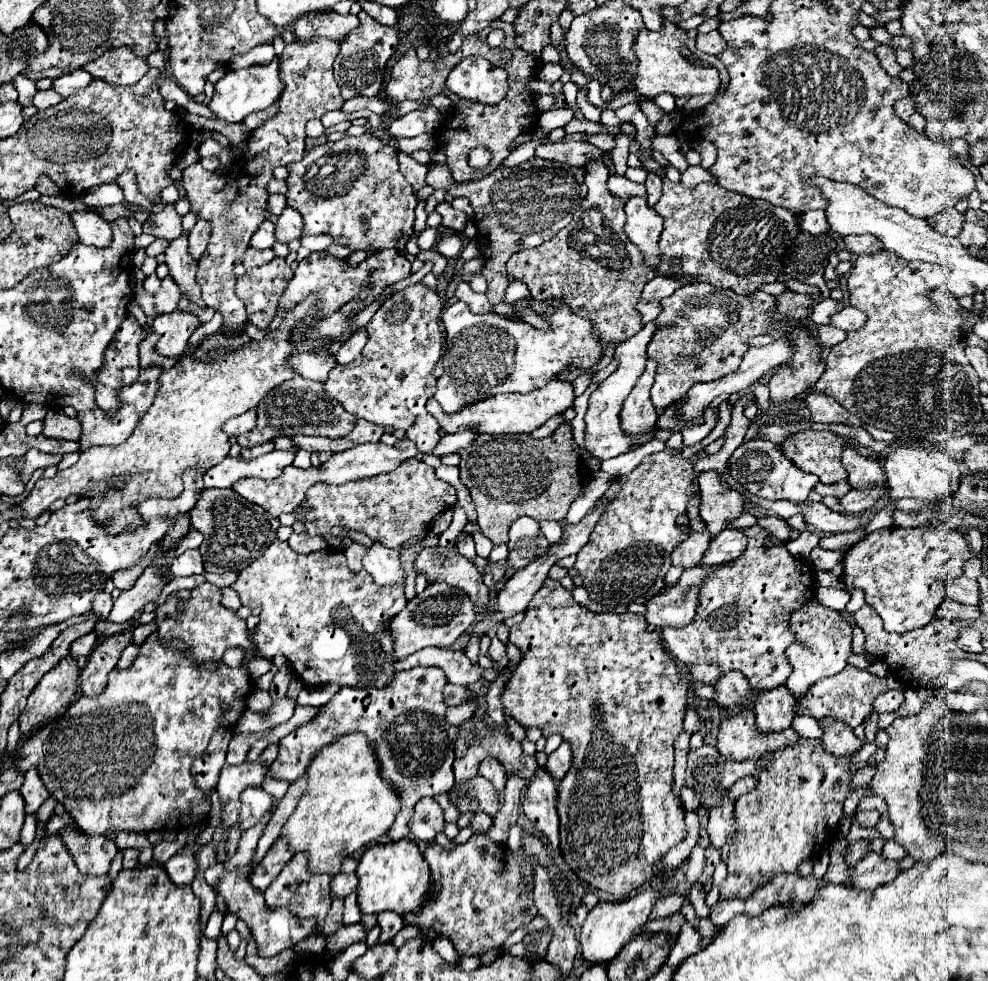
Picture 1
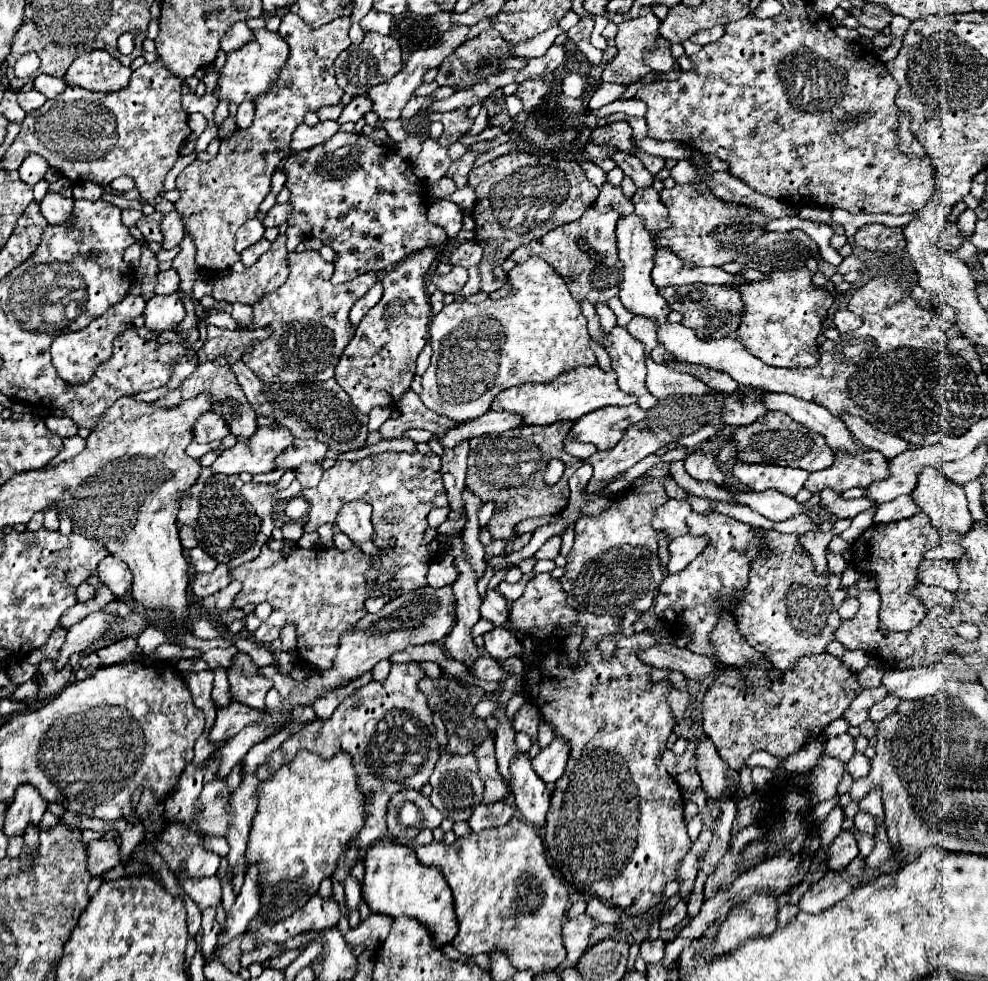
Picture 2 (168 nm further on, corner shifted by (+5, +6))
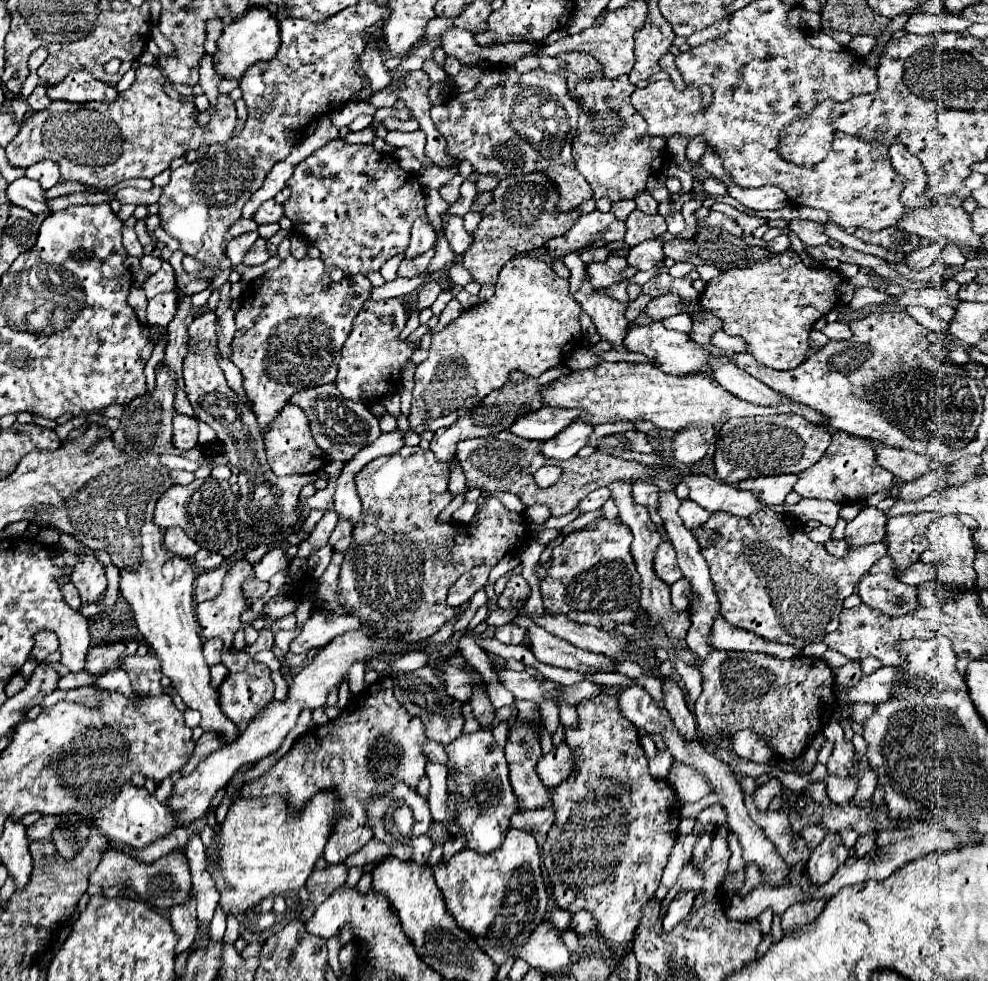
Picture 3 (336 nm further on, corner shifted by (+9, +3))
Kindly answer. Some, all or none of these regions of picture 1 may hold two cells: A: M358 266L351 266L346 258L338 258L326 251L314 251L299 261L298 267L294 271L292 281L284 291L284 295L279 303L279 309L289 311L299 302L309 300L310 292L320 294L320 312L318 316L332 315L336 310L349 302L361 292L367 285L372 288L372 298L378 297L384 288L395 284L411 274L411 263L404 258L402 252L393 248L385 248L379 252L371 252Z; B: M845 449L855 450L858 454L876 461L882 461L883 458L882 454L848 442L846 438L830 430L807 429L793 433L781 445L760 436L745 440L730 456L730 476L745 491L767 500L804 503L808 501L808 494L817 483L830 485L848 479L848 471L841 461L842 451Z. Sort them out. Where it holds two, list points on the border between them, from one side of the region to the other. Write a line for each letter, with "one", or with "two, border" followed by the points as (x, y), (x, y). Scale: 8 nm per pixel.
A: one
B: two, border (781, 445), (781, 449), (798, 466), (813, 473), (819, 482)

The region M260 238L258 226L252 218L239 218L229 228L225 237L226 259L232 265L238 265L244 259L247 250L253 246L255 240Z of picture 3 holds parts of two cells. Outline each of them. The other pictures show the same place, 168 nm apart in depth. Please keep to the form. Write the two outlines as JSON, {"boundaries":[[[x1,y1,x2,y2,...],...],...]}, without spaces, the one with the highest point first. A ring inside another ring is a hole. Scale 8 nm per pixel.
{"boundaries":[[[241,217,236,221,236,223,234,223,234,225,232,225,231,228,229,228,229,232,225,237,225,243,227,243,230,239,233,239,234,237,238,237,238,235,256,230,258,230,258,226,255,220,253,220,252,218]],[[256,230,243,233,238,235,238,237,230,239,225,243,226,259,230,260,232,265,240,264,244,259,247,250,253,246,253,243,255,243,255,240,258,238,260,238,260,235,258,230]]]}

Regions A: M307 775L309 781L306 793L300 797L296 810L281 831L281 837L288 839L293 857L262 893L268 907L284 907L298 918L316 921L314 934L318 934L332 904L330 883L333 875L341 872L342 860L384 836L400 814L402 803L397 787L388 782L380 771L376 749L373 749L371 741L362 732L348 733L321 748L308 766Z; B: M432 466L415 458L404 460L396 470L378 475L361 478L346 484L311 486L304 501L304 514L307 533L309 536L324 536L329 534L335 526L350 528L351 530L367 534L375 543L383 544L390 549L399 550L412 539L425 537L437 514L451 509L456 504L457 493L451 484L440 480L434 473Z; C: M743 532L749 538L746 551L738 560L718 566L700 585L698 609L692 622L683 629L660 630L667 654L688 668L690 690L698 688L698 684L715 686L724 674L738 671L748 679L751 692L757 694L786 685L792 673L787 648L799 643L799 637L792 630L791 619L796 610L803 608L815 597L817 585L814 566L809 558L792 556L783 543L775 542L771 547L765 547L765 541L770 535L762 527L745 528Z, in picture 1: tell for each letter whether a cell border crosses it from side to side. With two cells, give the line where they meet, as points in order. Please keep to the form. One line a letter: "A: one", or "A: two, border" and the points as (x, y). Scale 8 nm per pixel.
A: two, border (293, 854), (306, 850), (308, 852), (308, 866), (312, 872), (329, 872), (332, 875)
B: one
C: one

